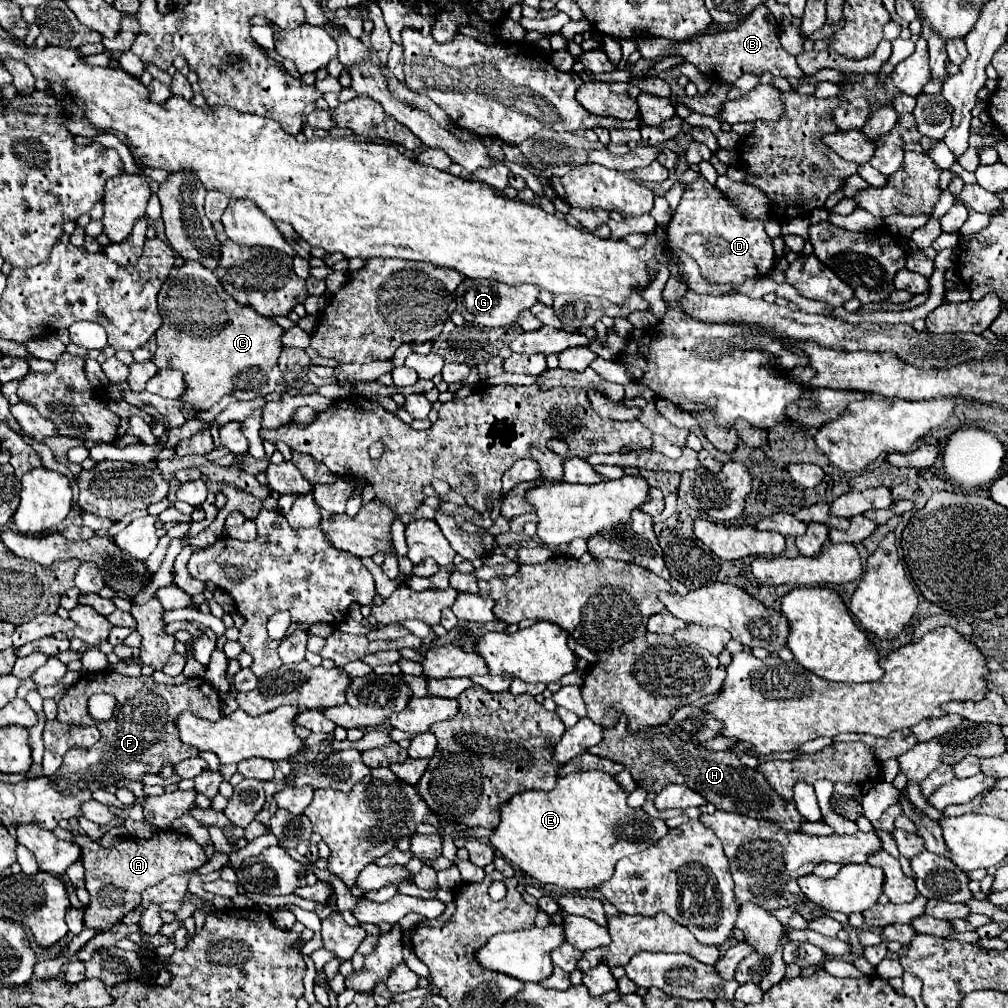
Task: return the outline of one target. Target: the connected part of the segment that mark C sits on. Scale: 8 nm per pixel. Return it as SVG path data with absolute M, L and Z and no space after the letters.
M184 261L180 267L174 267L164 281L164 289L158 293L158 309L162 315L162 327L156 331L156 351L152 363L158 369L180 369L184 373L184 383L188 391L182 395L184 407L194 411L208 411L224 395L234 395L240 401L250 401L254 397L264 397L268 393L292 393L298 395L298 389L292 389L284 383L284 377L278 369L278 355L282 351L280 333L272 319L258 315L254 309L248 309L236 303L220 285L216 275L202 267L200 263Z

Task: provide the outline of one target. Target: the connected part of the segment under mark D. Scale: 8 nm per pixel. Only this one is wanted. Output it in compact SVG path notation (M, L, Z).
M702 177L686 185L676 215L668 229L668 247L682 249L700 267L700 273L710 283L742 283L746 279L764 277L774 269L772 239L766 235L760 221L744 219L724 195Z

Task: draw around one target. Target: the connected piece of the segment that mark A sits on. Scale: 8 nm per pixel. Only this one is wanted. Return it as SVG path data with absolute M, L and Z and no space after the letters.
M158 831L152 839L128 837L106 849L90 837L80 835L78 845L84 857L86 889L90 891L90 903L84 909L84 925L100 931L108 931L110 927L118 925L126 913L136 909L146 887L160 883L168 875L188 873L206 863L204 849L192 837L176 831Z

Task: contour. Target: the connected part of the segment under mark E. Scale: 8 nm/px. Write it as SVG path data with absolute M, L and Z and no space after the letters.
M604 771L570 773L560 777L552 791L524 791L504 803L500 807L500 823L492 831L488 841L506 861L514 863L540 883L552 883L566 891L600 887L600 883L612 877L614 865L622 857L644 851L668 831L662 819L654 819L642 809L630 809L626 797L628 795L620 789L616 779L606 775Z

